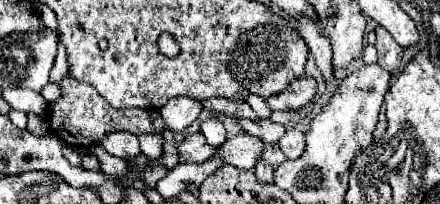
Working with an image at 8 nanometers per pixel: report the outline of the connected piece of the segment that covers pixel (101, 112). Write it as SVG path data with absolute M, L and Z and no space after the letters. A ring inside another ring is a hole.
M64 75L58 87L62 91L62 97L48 105L48 123L52 133L56 133L64 143L72 147L92 147L114 131L128 131L132 135L156 135L150 111L146 109L114 109L104 97L98 95L92 85L80 83L70 75Z

